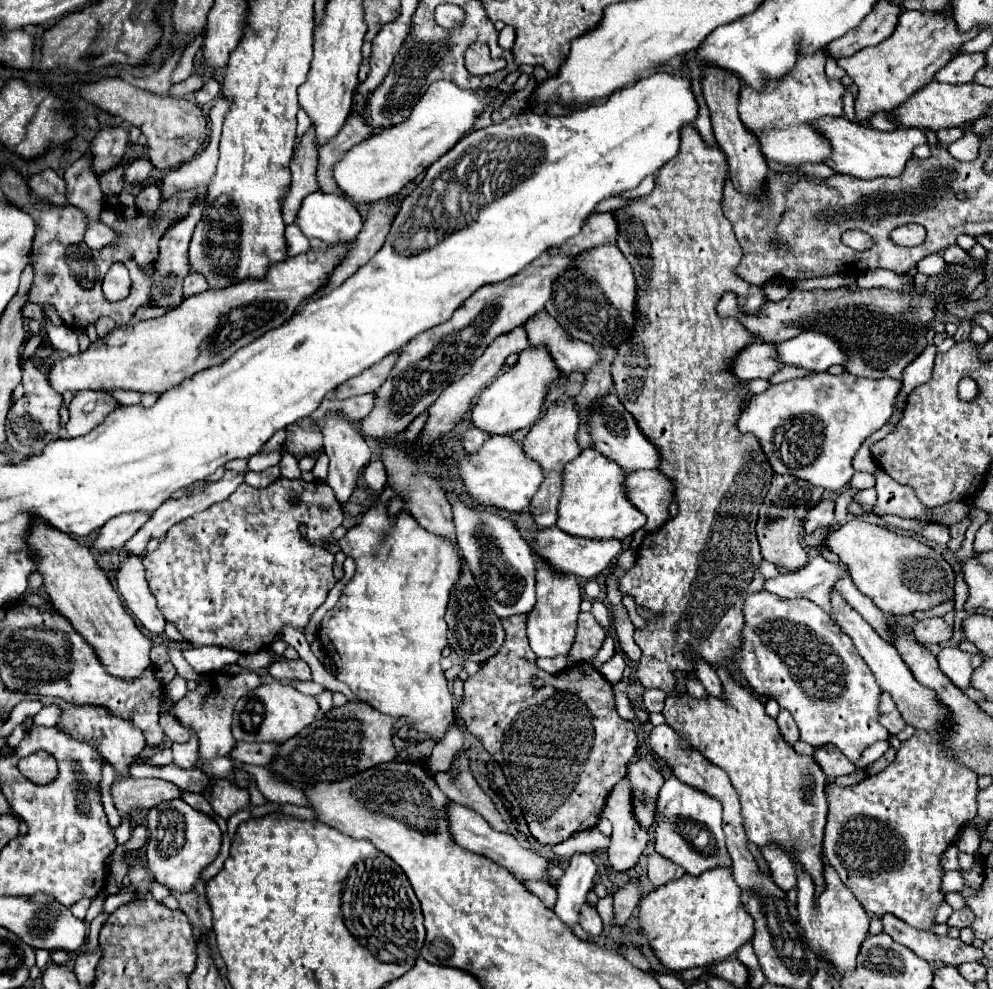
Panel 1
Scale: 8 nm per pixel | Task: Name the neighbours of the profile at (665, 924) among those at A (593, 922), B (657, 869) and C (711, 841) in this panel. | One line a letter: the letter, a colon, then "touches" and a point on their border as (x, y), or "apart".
A: apart
B: touches (671, 881)
C: touches (709, 869)

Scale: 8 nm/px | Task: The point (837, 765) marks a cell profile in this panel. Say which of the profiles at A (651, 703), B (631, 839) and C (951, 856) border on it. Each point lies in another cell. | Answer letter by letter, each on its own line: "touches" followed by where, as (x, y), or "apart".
A: apart
B: apart
C: apart

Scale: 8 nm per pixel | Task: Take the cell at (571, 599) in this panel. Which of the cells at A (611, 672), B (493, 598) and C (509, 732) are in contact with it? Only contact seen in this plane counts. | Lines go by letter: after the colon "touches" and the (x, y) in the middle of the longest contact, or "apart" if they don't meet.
A: apart
B: touches (535, 586)
C: touches (528, 638)

